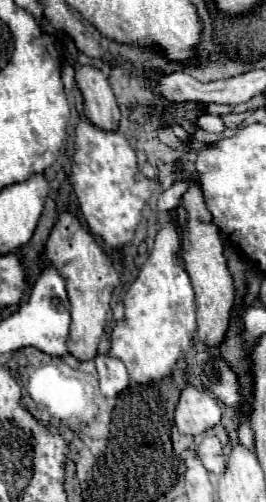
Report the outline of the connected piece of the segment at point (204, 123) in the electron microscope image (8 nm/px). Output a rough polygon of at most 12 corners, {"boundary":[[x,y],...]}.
{"boundary":[[200,115],[196,125],[210,133],[226,129],[220,117]]}

